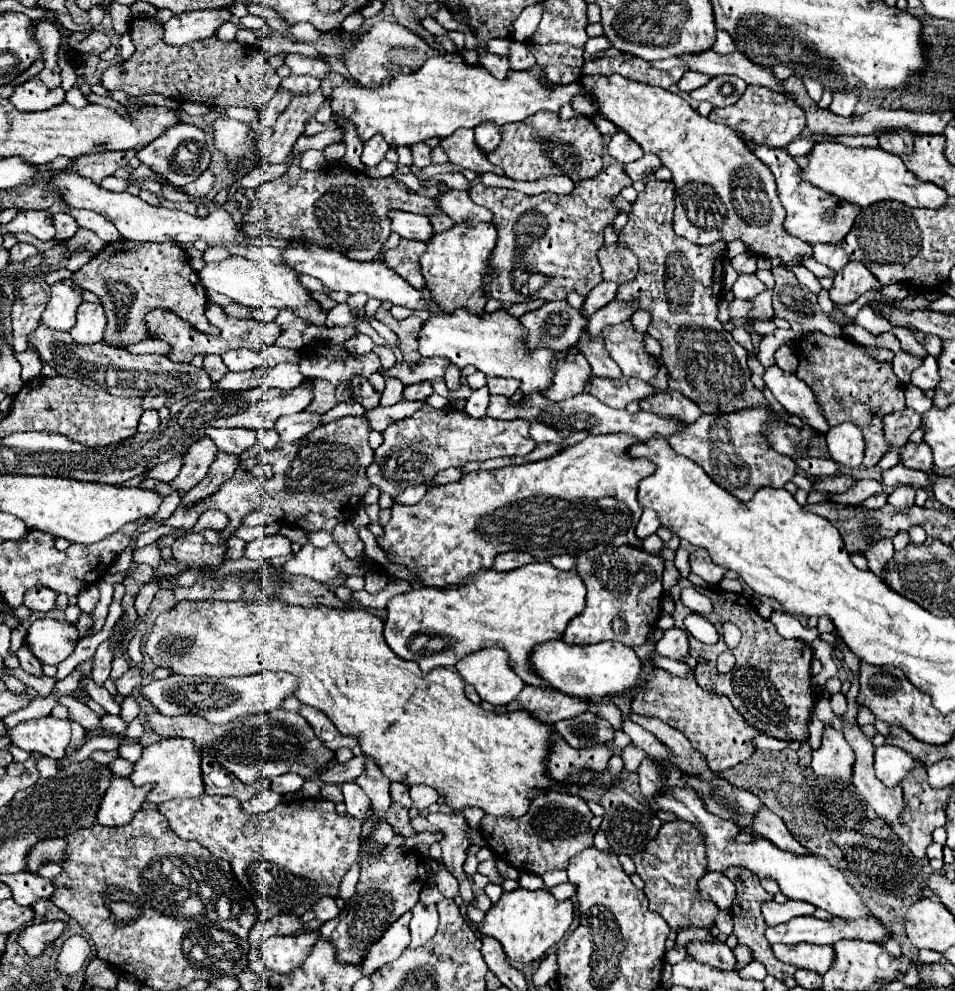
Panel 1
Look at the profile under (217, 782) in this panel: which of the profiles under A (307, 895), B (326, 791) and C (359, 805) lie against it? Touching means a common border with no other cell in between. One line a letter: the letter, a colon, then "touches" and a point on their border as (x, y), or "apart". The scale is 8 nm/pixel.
A: touches (223, 795)
B: apart
C: apart

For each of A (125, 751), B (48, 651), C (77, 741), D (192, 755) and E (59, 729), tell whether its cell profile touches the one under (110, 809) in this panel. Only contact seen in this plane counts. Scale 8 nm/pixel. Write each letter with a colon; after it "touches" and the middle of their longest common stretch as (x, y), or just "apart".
A: apart
B: apart
C: apart
D: touches (141, 785)
E: apart

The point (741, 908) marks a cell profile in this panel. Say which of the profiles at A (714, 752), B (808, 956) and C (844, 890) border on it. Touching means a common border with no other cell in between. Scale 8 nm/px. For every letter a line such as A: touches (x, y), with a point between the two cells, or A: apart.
A: apart
B: touches (782, 960)
C: touches (739, 867)

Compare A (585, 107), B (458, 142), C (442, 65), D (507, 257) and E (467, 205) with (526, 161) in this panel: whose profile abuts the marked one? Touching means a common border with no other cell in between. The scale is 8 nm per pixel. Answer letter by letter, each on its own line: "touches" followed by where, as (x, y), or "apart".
A: touches (583, 116)
B: touches (489, 159)
C: touches (530, 116)
D: touches (589, 178)
E: apart

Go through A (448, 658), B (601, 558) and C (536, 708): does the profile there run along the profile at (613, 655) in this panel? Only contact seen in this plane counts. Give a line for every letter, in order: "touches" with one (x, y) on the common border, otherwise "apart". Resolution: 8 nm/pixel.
A: touches (531, 666)
B: touches (596, 642)
C: touches (568, 694)

